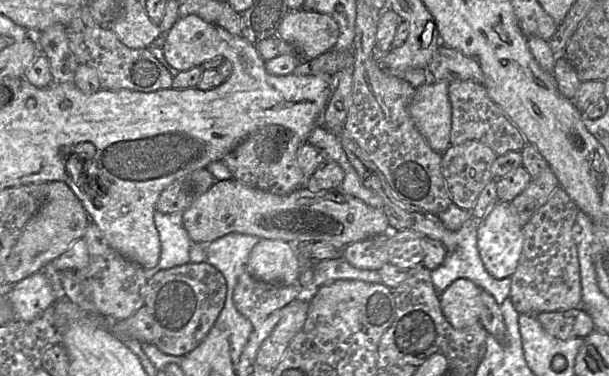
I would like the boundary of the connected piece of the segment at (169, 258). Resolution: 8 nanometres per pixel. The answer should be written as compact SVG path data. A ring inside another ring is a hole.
M155 211L154 223L160 240L160 256L154 268L145 270L146 280L149 280L160 270L189 262L192 241L183 226L182 214L180 212L167 214Z

